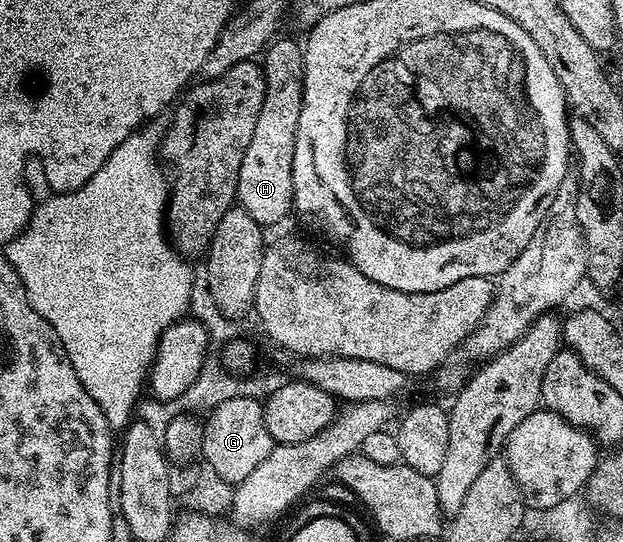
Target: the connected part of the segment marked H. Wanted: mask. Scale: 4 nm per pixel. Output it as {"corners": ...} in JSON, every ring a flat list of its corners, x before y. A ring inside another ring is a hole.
{"corners":[[284,35,278,36,276,39,269,42,263,50,263,58,260,62,261,70,265,76,265,94,263,95,263,107,259,111,259,120,255,123,255,132,251,134,251,143,247,146,247,155,243,155,243,167,239,167,239,183,237,184,237,201,240,208,247,211,247,215,251,215,251,219,255,219,255,223,262,227,269,225,277,225,284,219,288,213,294,212,293,207,293,160,295,159,295,131,299,131,299,111,303,107,303,83,305,82,305,54,302,46,297,45,289,37]]}

